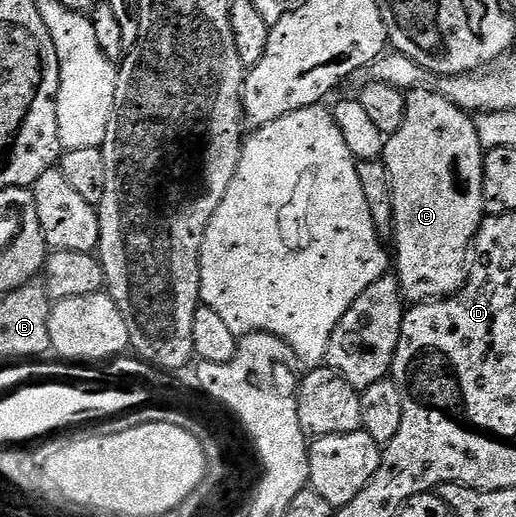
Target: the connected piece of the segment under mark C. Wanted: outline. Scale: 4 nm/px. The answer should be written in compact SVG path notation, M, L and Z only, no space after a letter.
M434 88L412 90L404 101L401 128L390 135L384 144L381 161L391 182L393 204L393 270L399 280L400 291L408 303L434 302L437 298L450 298L467 281L469 251L479 231L485 211L483 209L483 146L477 138L474 117L457 108Z

